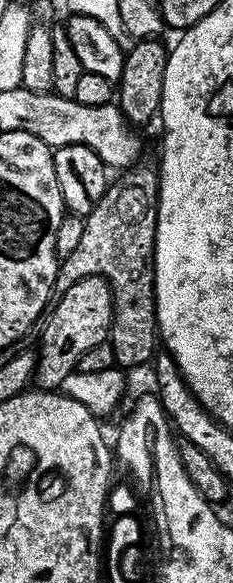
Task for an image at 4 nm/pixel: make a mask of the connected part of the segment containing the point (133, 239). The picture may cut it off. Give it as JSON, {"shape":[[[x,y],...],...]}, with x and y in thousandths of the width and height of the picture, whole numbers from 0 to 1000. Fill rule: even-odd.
{"shape":[[[597,278],[528,293],[506,316],[476,314],[459,321],[446,340],[412,346],[412,353],[365,372],[369,386],[326,429],[292,436],[253,451],[249,470],[270,480],[326,482],[356,473],[442,473],[468,482],[485,504],[489,554],[481,557],[476,590],[489,600],[494,626],[519,633],[575,630],[592,621],[592,600],[618,590],[670,590],[674,549],[661,542],[665,494],[661,487],[627,487],[627,480],[661,480],[661,410],[670,408],[670,374],[678,372],[678,298],[622,278]]]}

